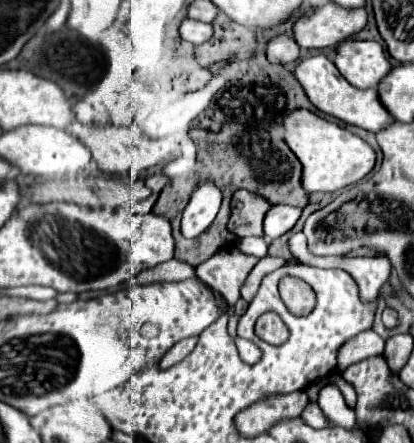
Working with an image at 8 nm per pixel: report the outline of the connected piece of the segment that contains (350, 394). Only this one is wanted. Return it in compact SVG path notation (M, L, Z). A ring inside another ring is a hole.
M331 375L329 377L329 381L333 381L333 383L337 383L339 385L339 389L341 389L341 393L343 393L343 397L345 397L345 403L353 409L353 401L357 401L357 395L355 395L355 389L341 377L341 375Z

